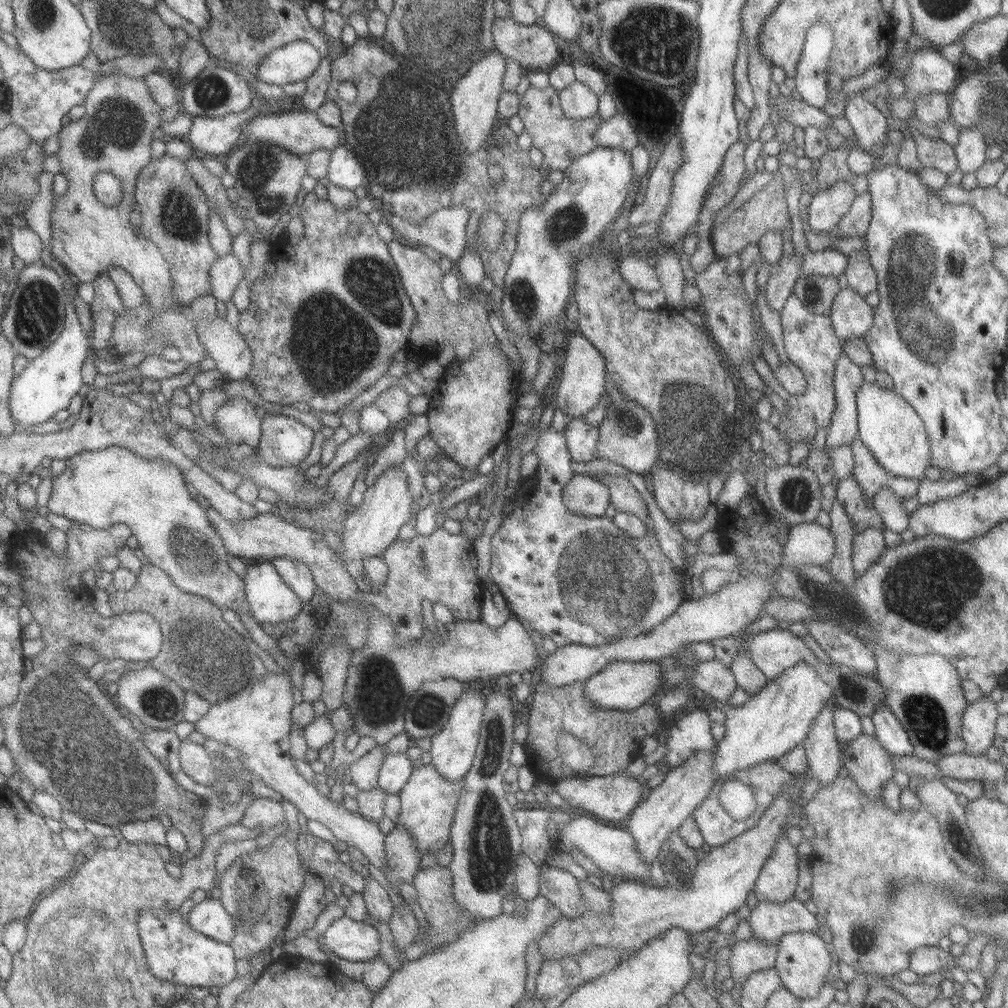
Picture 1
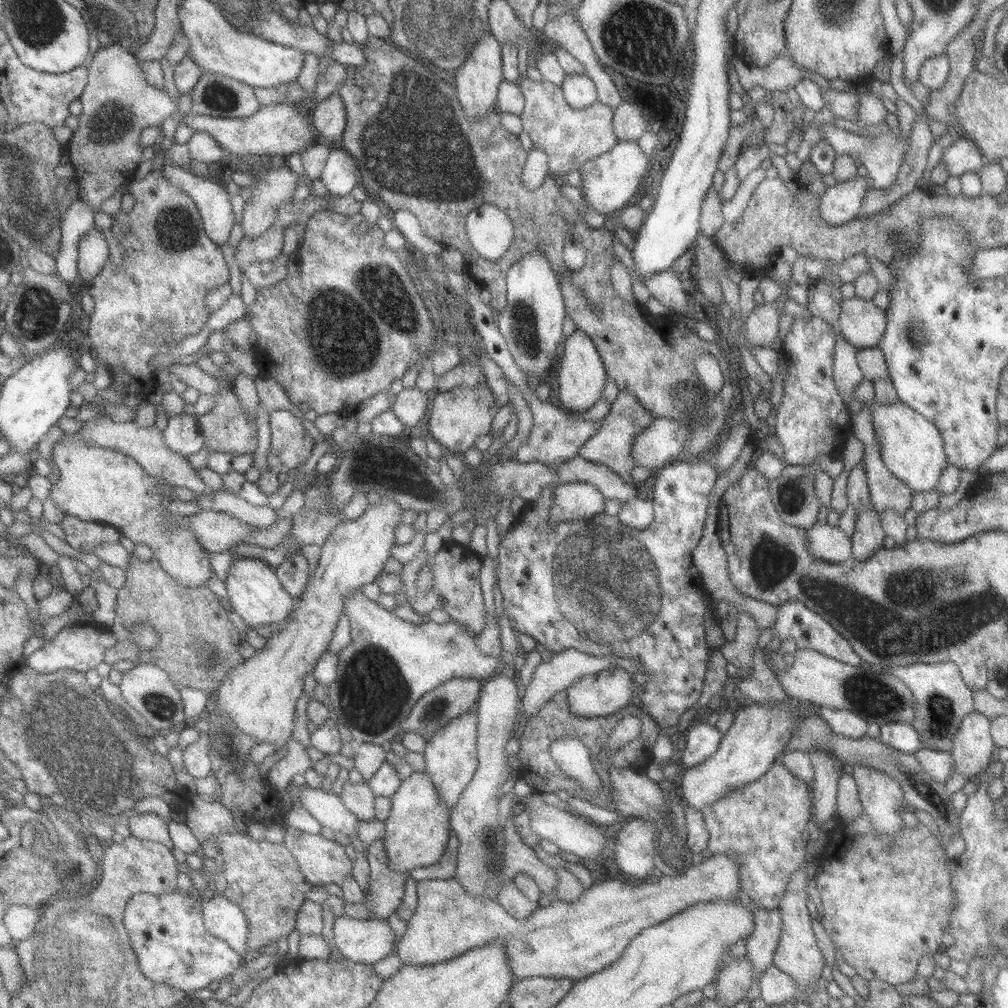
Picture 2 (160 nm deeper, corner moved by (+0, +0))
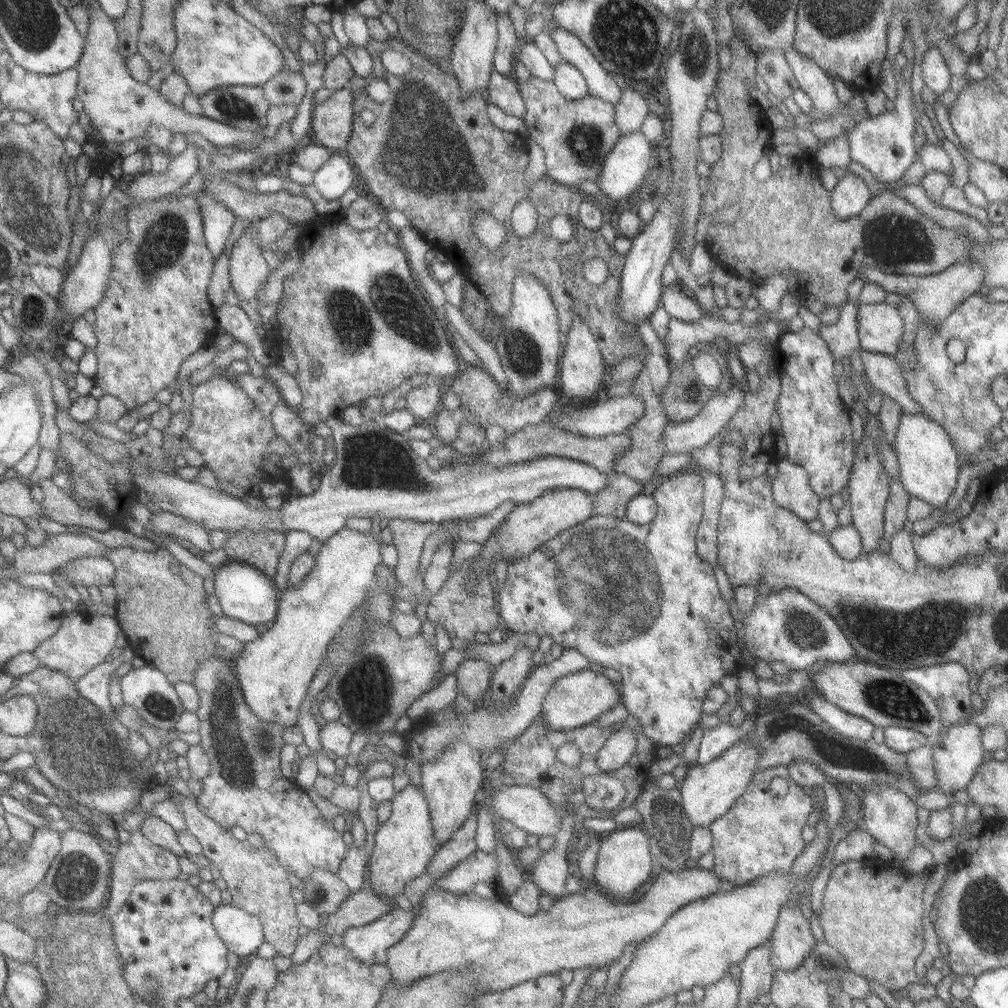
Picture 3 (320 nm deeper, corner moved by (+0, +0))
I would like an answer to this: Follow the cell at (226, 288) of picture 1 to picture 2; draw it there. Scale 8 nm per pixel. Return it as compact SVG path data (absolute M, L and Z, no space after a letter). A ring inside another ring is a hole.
M273 226L269 231L261 235L258 239L244 239L239 244L237 253L234 253L237 268L243 274L245 268L253 262L272 262L279 254L282 254L285 241L284 228Z

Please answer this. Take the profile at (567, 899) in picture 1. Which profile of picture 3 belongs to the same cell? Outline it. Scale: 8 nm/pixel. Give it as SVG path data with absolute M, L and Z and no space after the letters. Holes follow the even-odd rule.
M478 849L473 855L453 868L447 876L437 879L436 886L451 894L462 896L473 890L477 882L488 883L499 876L499 857L497 852L487 853Z

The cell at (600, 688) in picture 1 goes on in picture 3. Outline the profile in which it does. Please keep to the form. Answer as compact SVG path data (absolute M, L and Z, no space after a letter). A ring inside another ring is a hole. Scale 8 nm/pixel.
M583 669L554 682L552 689L546 694L541 715L551 731L569 731L591 724L599 716L611 711L617 701L618 691L614 682L602 674Z

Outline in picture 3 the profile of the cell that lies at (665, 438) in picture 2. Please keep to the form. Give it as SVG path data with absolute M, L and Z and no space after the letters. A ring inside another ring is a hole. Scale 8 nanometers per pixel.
M733 381L733 385L725 394L711 397L700 409L699 412L683 422L666 424L662 432L662 443L666 454L680 454L688 452L691 449L698 449L705 446L713 437L719 434L719 431L726 426L729 419L737 412L744 403L744 395L747 392L743 383Z

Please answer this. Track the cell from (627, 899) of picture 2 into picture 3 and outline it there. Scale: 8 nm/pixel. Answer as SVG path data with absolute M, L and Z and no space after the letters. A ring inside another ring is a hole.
M699 866L660 868L655 880L651 881L647 891L637 901L614 902L594 885L584 884L576 893L557 898L550 910L541 910L533 916L521 914L508 901L498 900L497 897L480 898L473 891L458 896L442 890L440 886L434 886L426 892L412 929L401 942L388 950L385 963L390 968L392 981L400 986L409 986L420 978L442 974L448 970L472 968L479 973L479 980L476 982L478 992L485 994L508 991L522 982L535 980L546 974L557 975L561 970L573 972L589 967L599 968L617 960L625 945L655 934L667 917L683 905L720 892L719 881L721 880L713 870L705 870Z

